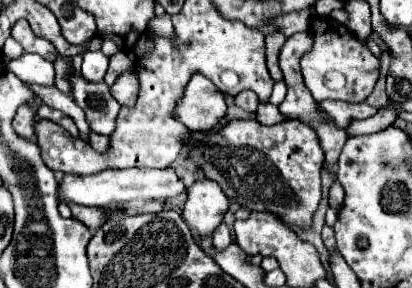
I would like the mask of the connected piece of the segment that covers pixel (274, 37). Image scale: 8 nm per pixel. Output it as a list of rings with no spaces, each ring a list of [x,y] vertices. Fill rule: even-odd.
[[[273,32],[273,34],[267,34],[265,36],[265,56],[267,56],[267,68],[269,68],[269,74],[271,78],[277,82],[277,80],[283,80],[283,74],[281,74],[281,68],[279,68],[279,50],[285,42],[285,36],[279,34],[279,32]]]

